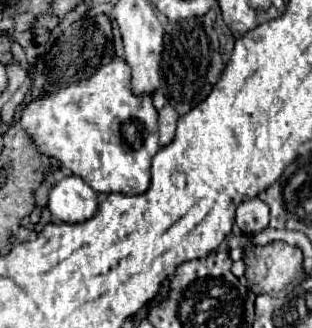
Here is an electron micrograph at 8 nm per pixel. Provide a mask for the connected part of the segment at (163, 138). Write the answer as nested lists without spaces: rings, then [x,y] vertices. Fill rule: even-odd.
[[[166,104],[160,112],[158,112],[158,122],[160,122],[160,146],[166,146],[174,140],[174,132],[176,132],[176,122],[178,122],[178,112]]]

